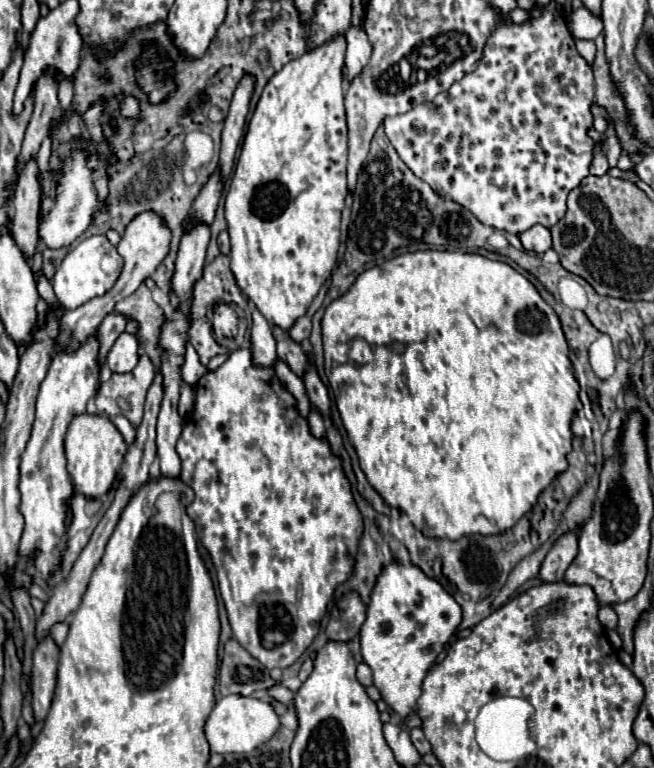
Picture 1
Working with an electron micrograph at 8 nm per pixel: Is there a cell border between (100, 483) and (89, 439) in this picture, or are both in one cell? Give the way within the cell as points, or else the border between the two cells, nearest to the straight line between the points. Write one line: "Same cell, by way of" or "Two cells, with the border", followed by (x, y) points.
Same cell, by way of (100, 488), (93, 490)

